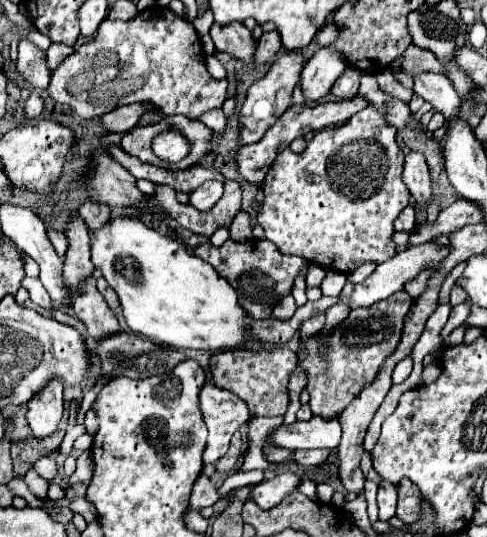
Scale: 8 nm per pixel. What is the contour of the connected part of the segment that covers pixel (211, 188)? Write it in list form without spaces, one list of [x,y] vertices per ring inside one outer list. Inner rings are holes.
[[[218,180],[204,182],[200,188],[196,188],[194,192],[188,194],[190,196],[188,204],[194,206],[196,210],[200,210],[200,212],[206,212],[220,200],[222,192],[224,192],[224,184],[222,182],[218,182]]]

